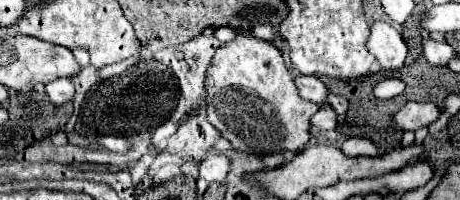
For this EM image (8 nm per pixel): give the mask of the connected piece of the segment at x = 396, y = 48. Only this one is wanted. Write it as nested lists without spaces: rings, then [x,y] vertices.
[[[376,21],[366,45],[384,69],[400,69],[404,65],[408,49],[402,35],[390,23]]]

